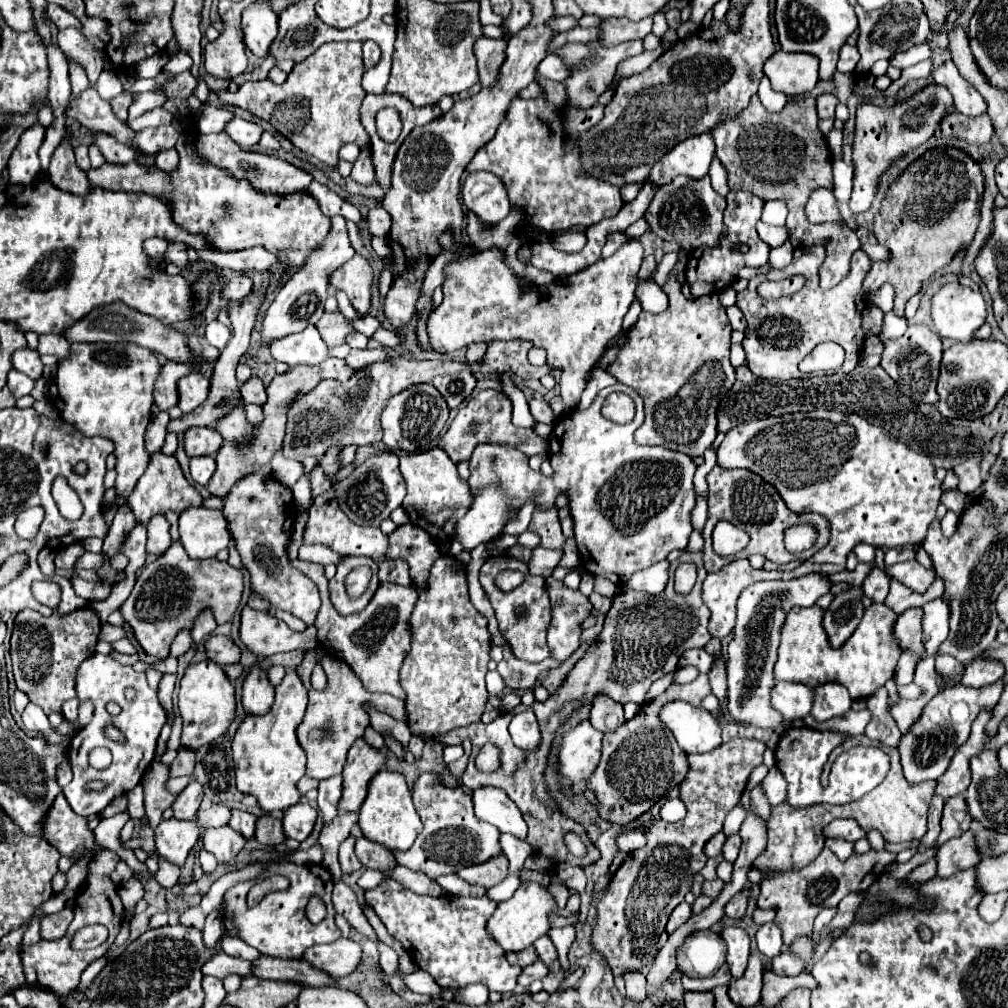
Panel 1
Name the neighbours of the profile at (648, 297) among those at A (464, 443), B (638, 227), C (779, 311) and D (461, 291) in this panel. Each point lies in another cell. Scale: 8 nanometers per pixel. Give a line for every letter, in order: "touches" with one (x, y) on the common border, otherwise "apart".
A: apart
B: apart
C: apart
D: touches (636, 287)

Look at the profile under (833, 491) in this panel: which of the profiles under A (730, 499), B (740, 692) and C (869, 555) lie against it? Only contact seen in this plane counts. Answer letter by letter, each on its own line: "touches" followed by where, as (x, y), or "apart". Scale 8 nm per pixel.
A: touches (785, 503)
B: touches (770, 579)
C: touches (863, 543)

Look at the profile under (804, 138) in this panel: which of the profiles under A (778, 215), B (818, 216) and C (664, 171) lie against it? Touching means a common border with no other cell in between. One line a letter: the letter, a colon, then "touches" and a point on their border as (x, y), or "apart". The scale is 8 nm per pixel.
A: touches (779, 199)
B: touches (807, 202)
C: touches (714, 143)

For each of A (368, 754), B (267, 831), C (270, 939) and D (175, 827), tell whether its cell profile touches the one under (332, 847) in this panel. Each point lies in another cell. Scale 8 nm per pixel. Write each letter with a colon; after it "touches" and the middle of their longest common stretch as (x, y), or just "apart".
A: touches (348, 811)
B: apart
C: touches (329, 871)
D: apart

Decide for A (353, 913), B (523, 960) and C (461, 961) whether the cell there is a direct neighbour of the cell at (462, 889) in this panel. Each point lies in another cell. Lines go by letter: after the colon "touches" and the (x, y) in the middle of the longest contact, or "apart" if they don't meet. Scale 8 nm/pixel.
A: apart
B: apart
C: touches (464, 896)

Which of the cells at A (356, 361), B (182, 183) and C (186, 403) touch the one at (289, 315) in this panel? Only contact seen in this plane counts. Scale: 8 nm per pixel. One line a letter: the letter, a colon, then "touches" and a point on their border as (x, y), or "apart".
A: apart
B: touches (319, 244)
C: apart

